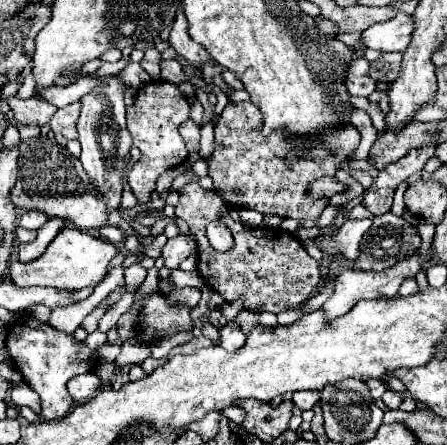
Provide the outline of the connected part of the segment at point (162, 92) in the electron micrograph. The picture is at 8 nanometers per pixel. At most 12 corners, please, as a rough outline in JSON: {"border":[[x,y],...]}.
{"border":[[151,81],[127,107],[141,151],[129,173],[139,203],[183,165],[179,125],[189,103],[175,83]]}

